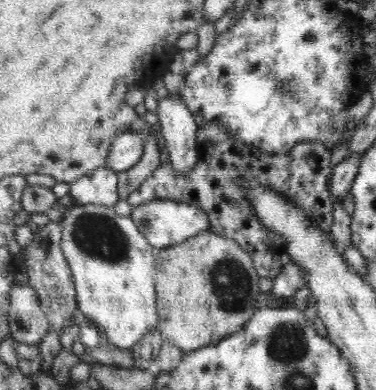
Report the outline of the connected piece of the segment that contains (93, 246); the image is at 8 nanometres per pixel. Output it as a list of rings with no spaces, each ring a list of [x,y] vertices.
[[[83,205],[65,212],[62,225],[61,247],[73,274],[77,307],[87,321],[107,337],[109,344],[121,349],[133,347],[139,339],[158,325],[156,289],[153,279],[155,259],[153,246],[128,216],[121,216],[111,207]]]

